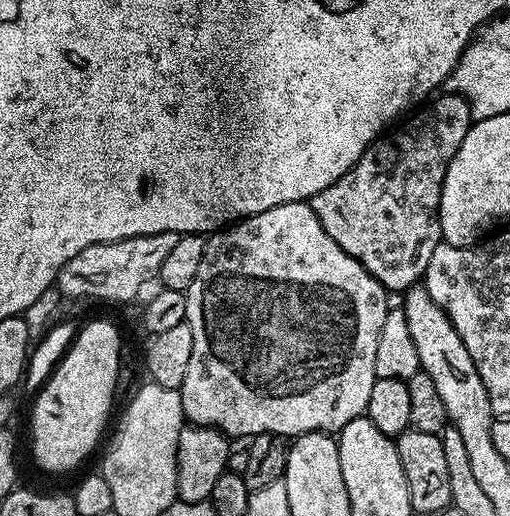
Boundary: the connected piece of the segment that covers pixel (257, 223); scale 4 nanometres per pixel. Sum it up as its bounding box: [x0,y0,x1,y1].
[179,200,389,438]

